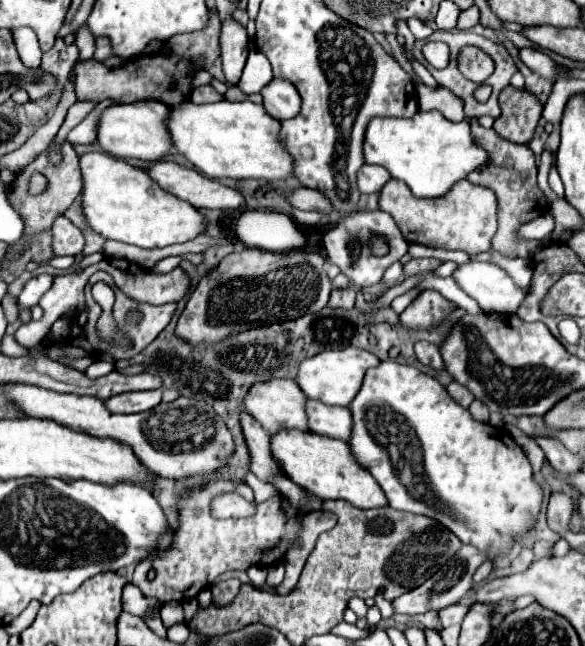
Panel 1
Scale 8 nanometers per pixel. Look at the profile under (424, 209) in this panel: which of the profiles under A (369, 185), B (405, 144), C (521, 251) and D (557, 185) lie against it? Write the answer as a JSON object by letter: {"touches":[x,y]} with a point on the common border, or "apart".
{"A":{"touches":[384,185]},"B":{"touches":[425,197]},"C":{"touches":[496,202]},"D":"apart"}

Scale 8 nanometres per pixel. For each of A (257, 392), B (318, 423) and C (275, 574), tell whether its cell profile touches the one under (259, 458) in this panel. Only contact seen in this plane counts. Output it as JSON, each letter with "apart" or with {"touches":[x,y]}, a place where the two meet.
{"A":{"touches":[258,422]},"B":"apart","C":"apart"}

